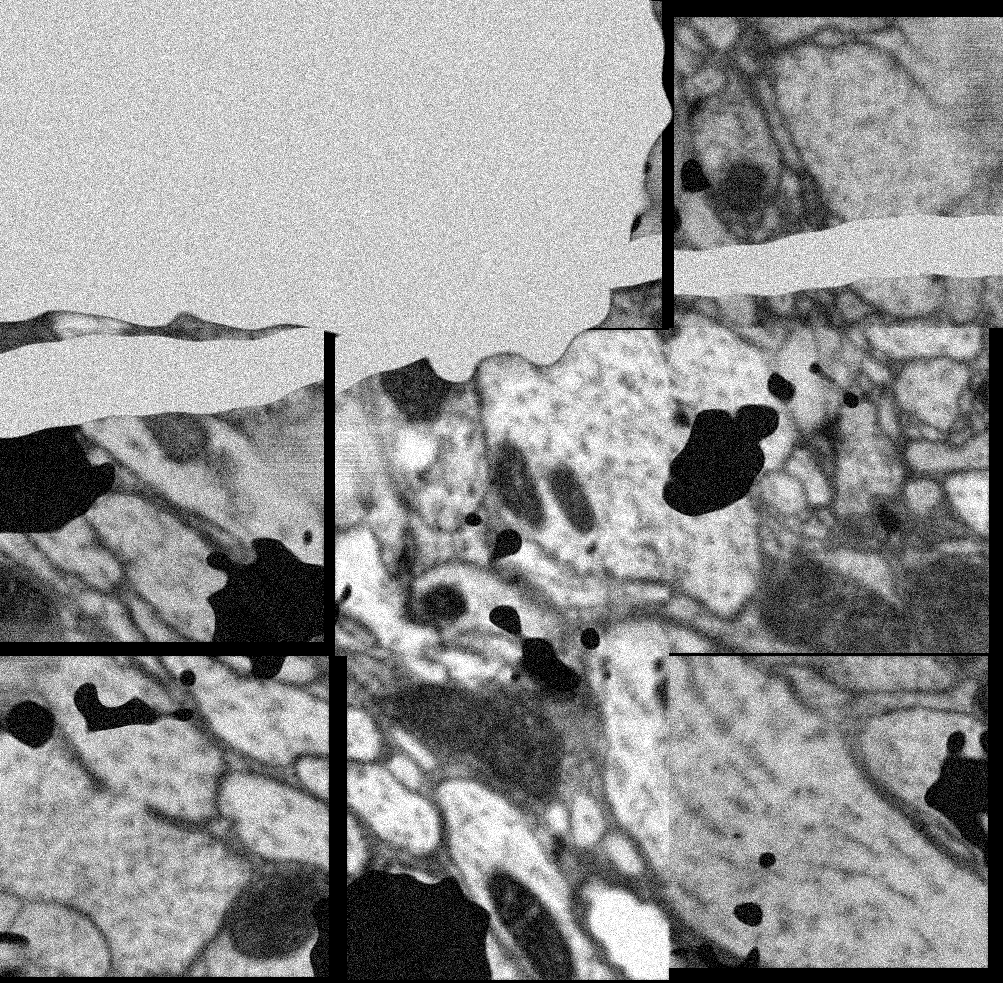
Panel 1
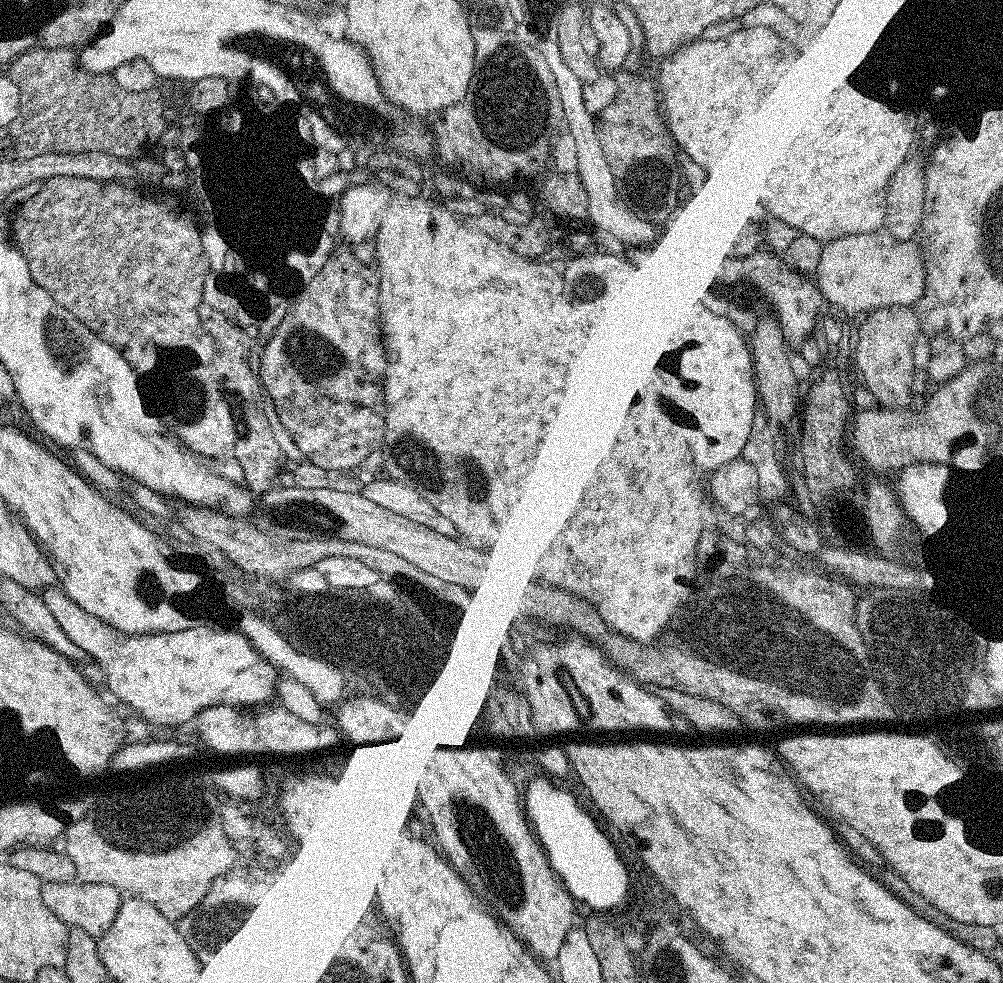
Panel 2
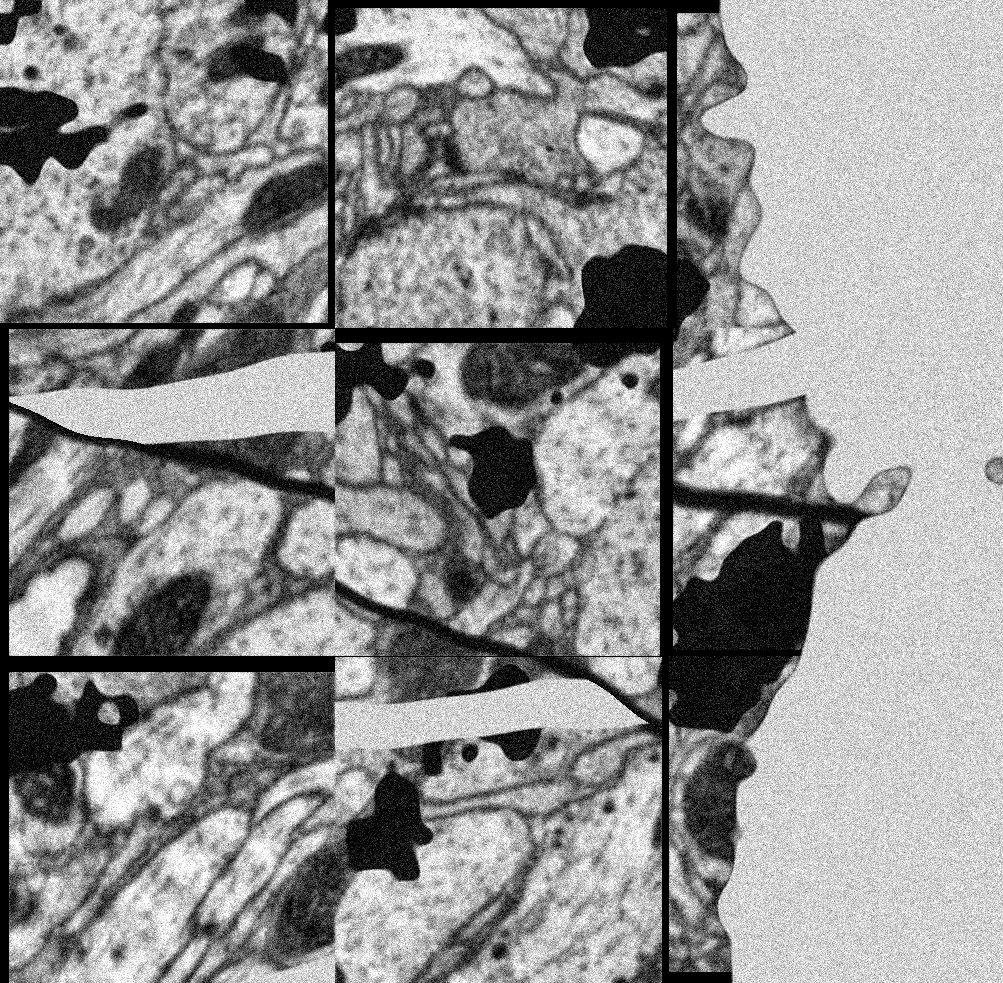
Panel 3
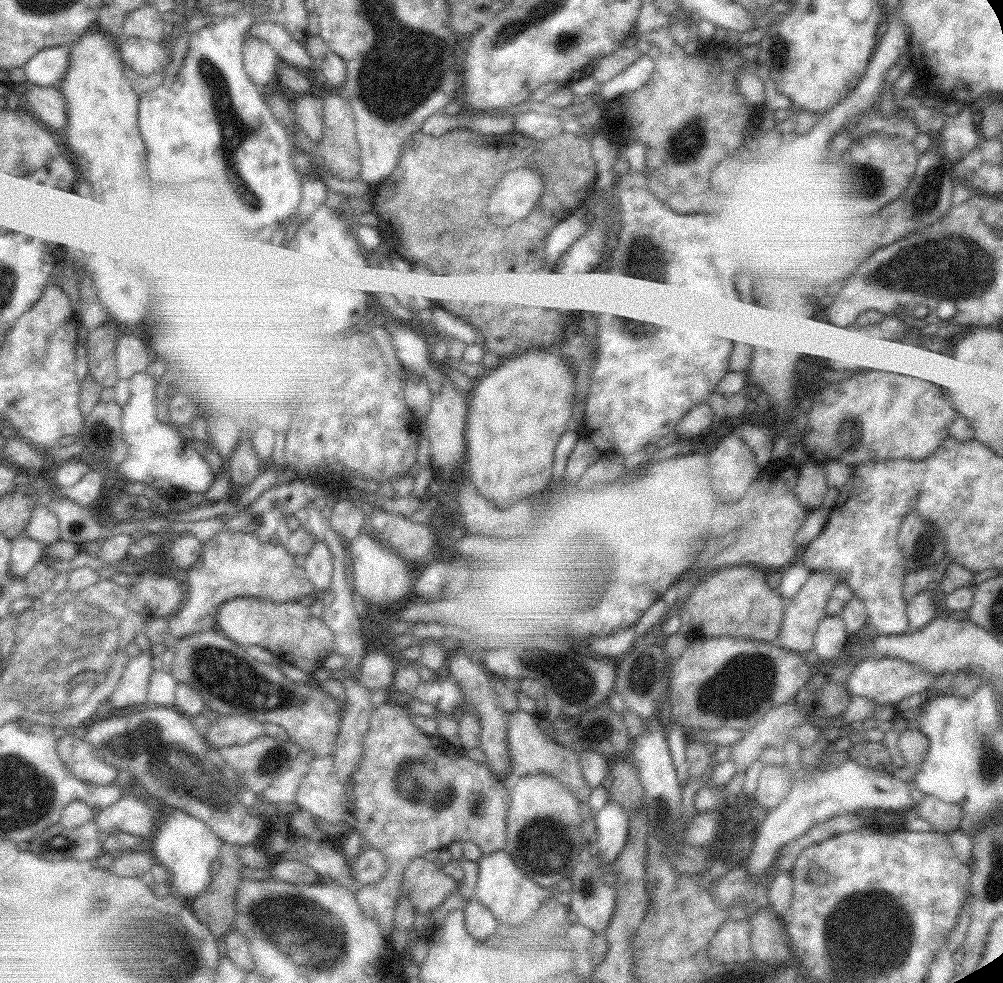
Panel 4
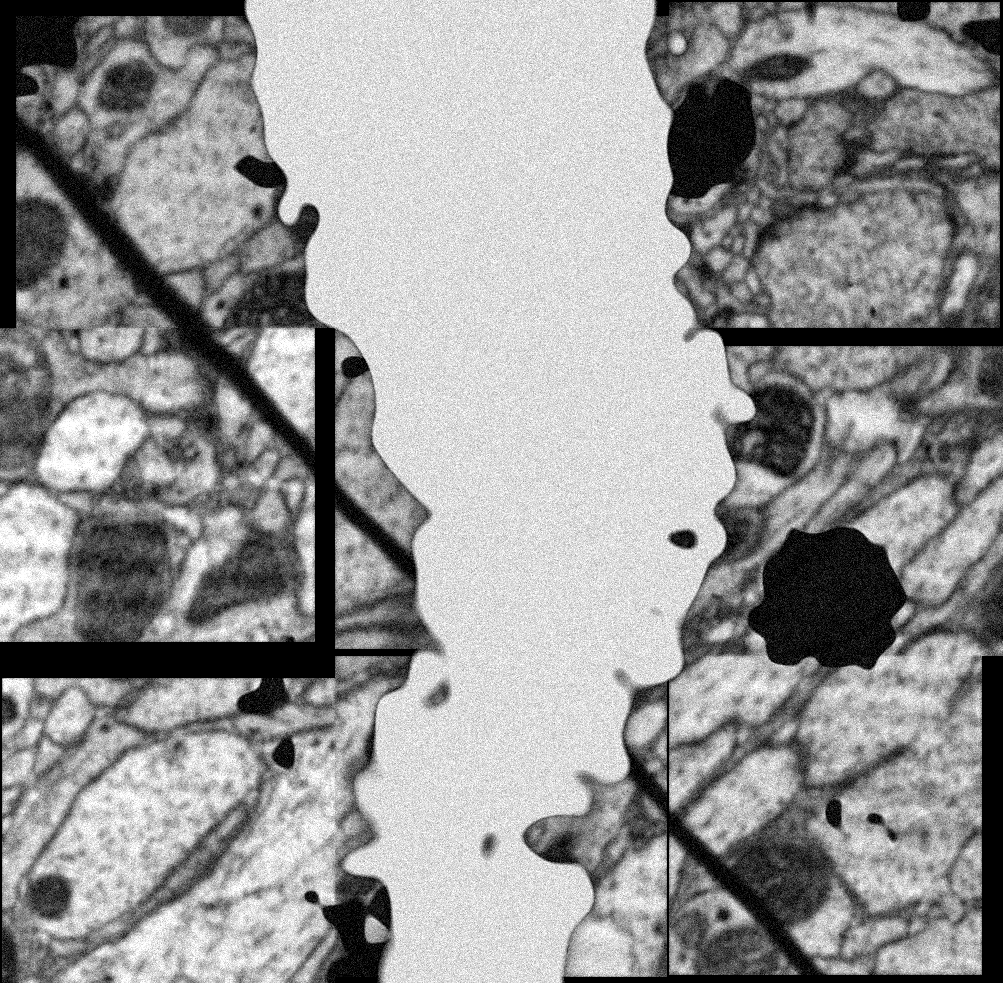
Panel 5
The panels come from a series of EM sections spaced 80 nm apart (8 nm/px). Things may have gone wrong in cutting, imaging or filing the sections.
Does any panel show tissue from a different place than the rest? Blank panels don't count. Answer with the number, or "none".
4

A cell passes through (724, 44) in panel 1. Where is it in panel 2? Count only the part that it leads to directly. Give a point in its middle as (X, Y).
(608, 27)

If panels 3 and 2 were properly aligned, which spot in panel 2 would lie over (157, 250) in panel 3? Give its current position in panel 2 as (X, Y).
(423, 530)

